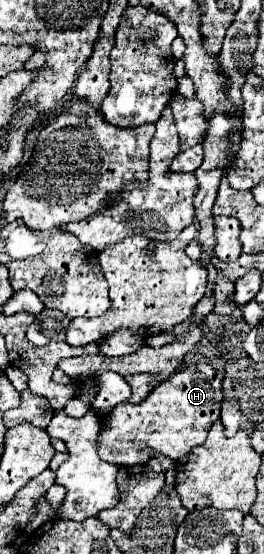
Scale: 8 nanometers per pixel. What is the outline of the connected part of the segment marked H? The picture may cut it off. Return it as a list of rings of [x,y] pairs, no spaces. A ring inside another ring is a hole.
[[[191,364],[183,370],[173,372],[167,380],[159,382],[153,392],[139,404],[121,402],[113,408],[107,420],[101,424],[99,436],[95,440],[99,458],[105,462],[135,466],[143,464],[143,454],[139,454],[139,446],[145,444],[173,460],[185,456],[191,448],[205,442],[209,428],[219,418],[221,408],[221,380],[223,374],[213,370],[209,364]],[[129,456],[137,456],[139,460],[129,460]]]

